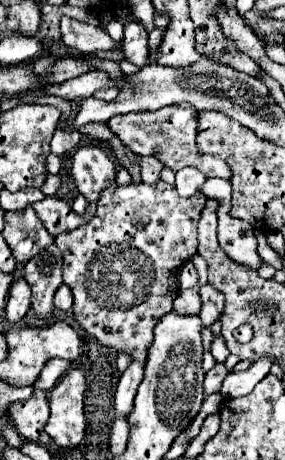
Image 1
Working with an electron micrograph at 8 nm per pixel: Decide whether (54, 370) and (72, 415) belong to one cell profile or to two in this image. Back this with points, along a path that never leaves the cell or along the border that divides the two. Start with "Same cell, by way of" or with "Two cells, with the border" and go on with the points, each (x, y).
Two cells, with the border (48, 393), (57, 385), (59, 378), (61, 378), (63, 374), (66, 374), (71, 368)

